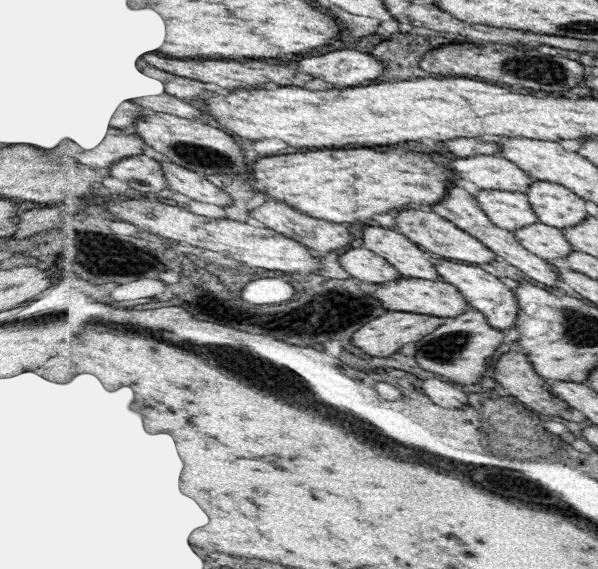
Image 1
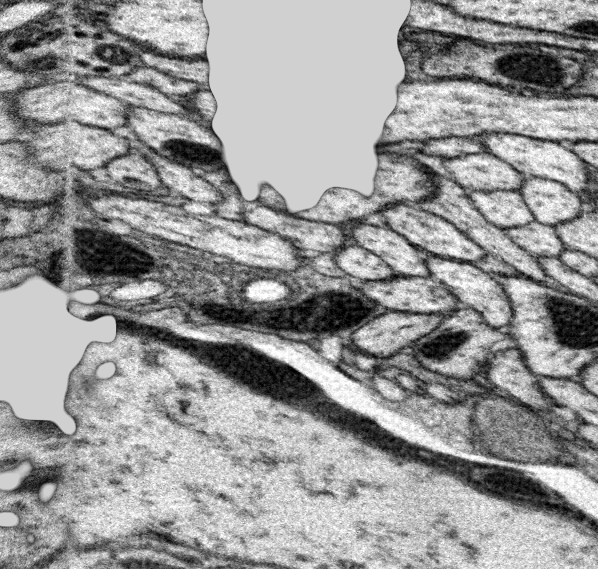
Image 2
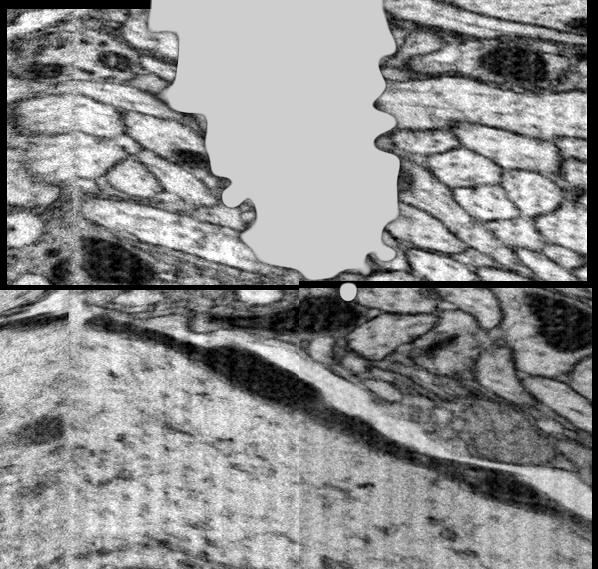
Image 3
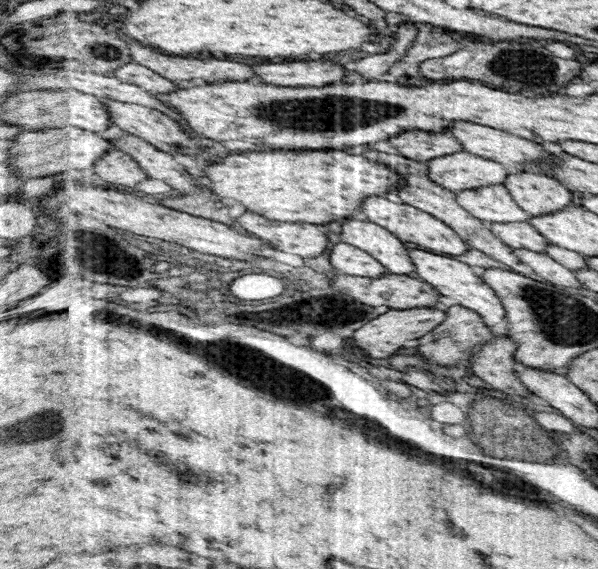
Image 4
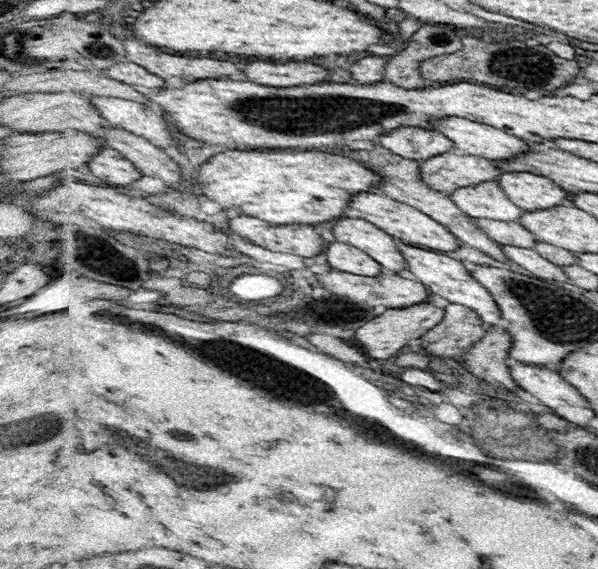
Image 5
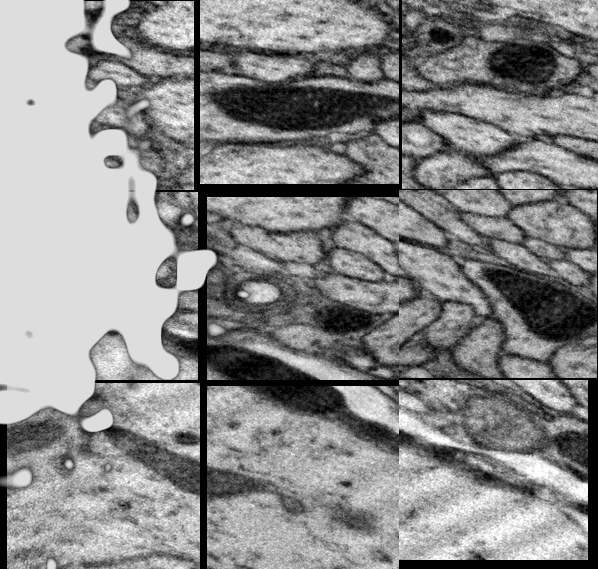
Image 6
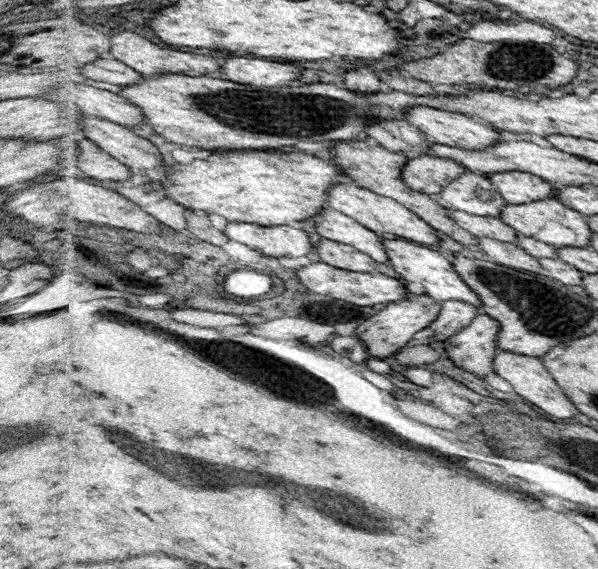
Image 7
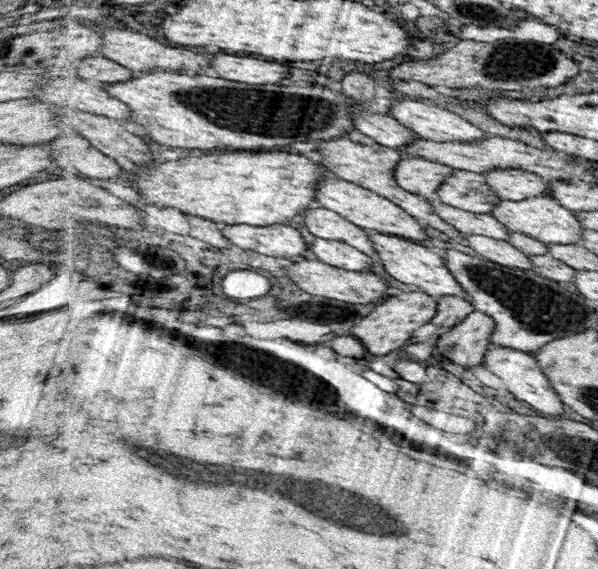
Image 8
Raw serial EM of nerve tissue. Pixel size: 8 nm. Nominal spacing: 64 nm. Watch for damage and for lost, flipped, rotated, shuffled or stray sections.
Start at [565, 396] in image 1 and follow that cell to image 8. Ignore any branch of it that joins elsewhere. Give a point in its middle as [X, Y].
[526, 379]

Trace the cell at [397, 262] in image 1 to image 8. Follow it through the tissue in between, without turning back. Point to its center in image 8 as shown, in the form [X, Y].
[326, 225]

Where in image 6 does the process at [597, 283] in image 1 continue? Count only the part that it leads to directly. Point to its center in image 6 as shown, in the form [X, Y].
[518, 255]

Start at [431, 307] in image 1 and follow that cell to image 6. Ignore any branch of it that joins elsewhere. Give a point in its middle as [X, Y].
[391, 296]

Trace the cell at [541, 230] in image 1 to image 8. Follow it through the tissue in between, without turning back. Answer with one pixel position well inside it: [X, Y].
[473, 224]

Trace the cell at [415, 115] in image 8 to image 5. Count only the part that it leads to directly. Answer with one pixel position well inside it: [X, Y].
[473, 138]

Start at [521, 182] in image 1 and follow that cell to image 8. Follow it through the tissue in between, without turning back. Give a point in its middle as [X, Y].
[422, 177]

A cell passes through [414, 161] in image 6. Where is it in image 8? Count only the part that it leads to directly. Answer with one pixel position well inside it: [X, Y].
[373, 167]

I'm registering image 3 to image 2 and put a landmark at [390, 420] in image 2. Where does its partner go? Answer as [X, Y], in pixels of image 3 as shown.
[384, 423]

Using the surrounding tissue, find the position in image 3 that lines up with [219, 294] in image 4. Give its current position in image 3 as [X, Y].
[219, 299]

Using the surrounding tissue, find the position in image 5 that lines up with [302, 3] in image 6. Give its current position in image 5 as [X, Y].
[301, 10]

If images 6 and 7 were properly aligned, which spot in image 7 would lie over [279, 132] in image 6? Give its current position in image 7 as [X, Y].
[278, 139]

